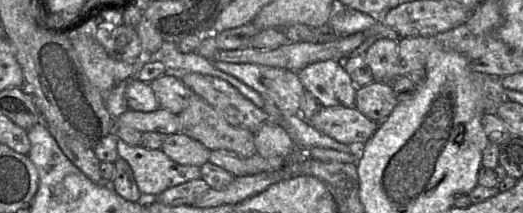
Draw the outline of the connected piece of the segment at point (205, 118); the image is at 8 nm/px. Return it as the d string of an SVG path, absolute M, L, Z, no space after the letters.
M192 92L188 106L178 114L180 131L210 151L228 150L247 158L256 153L254 133L228 123L201 96Z

